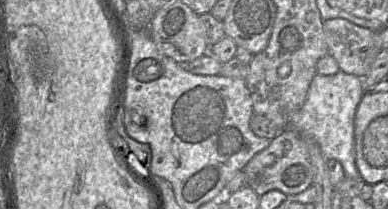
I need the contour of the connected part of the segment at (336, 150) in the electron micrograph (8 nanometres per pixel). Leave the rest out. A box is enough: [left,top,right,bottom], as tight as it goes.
[290,70,366,180]

